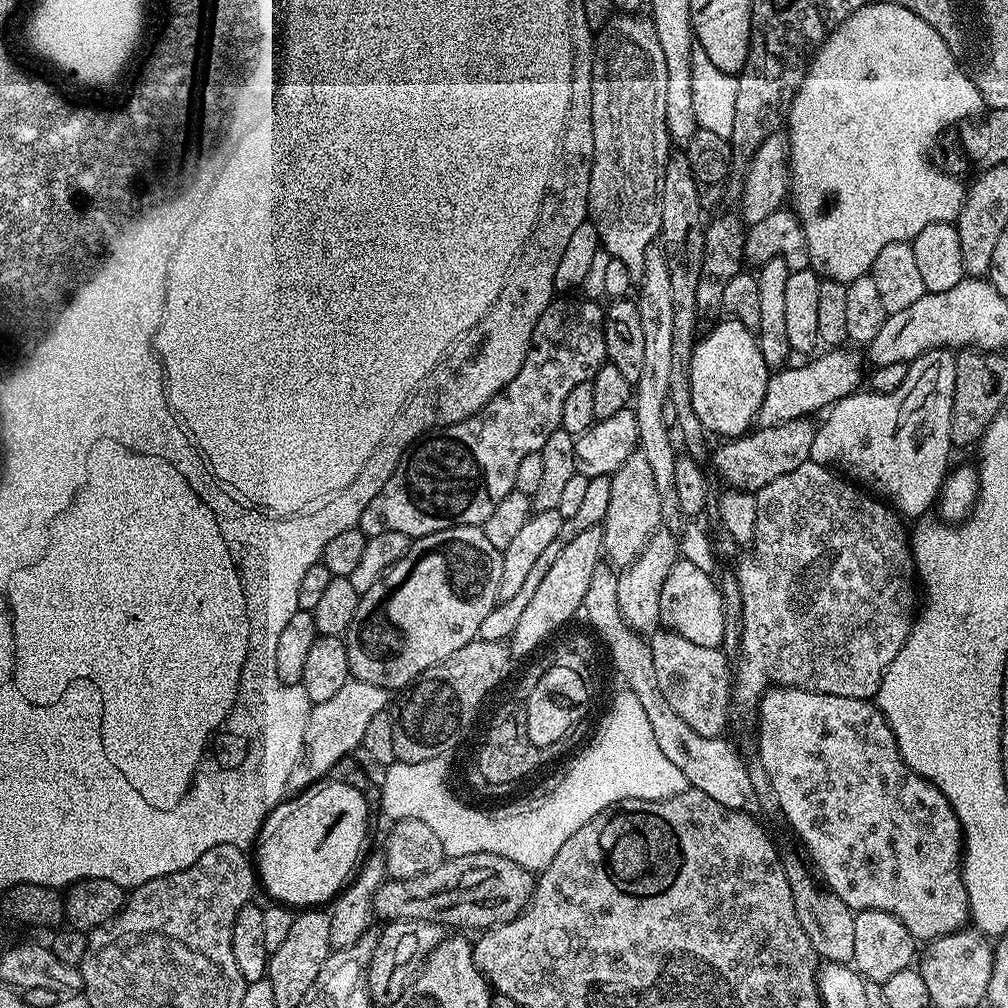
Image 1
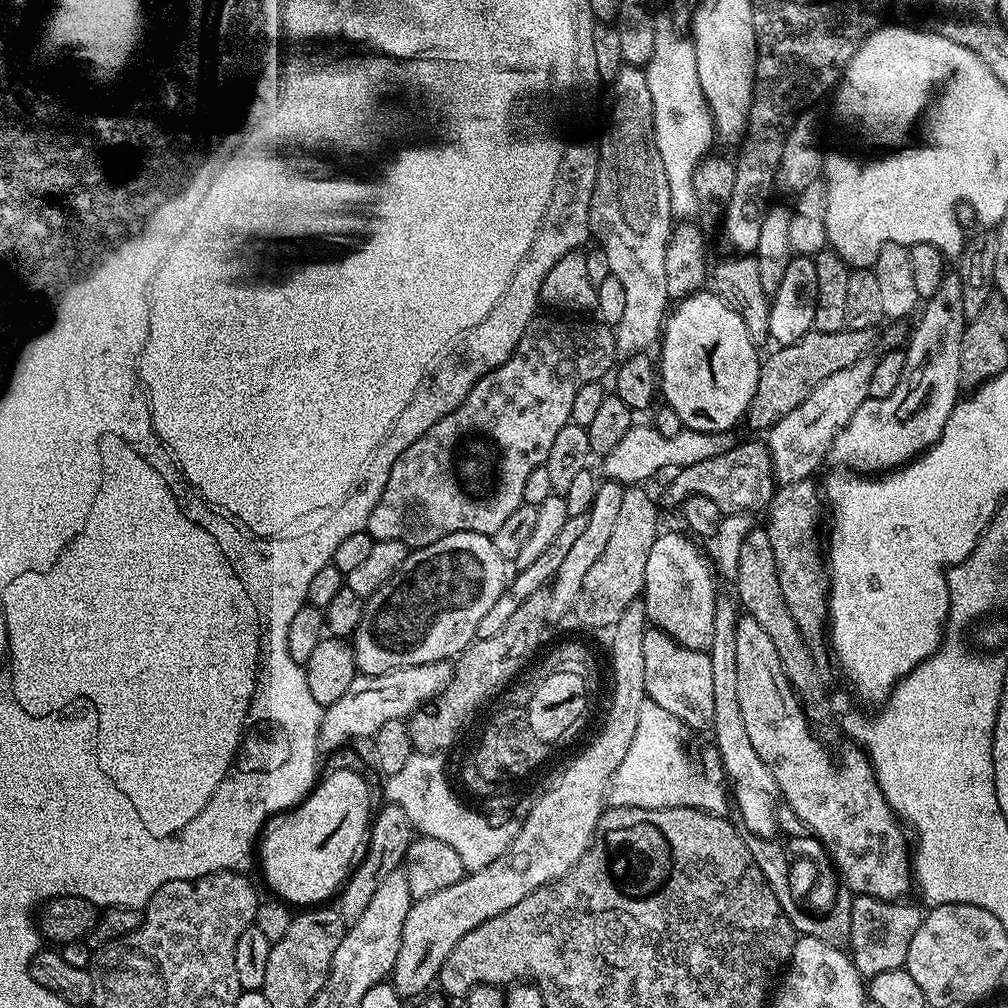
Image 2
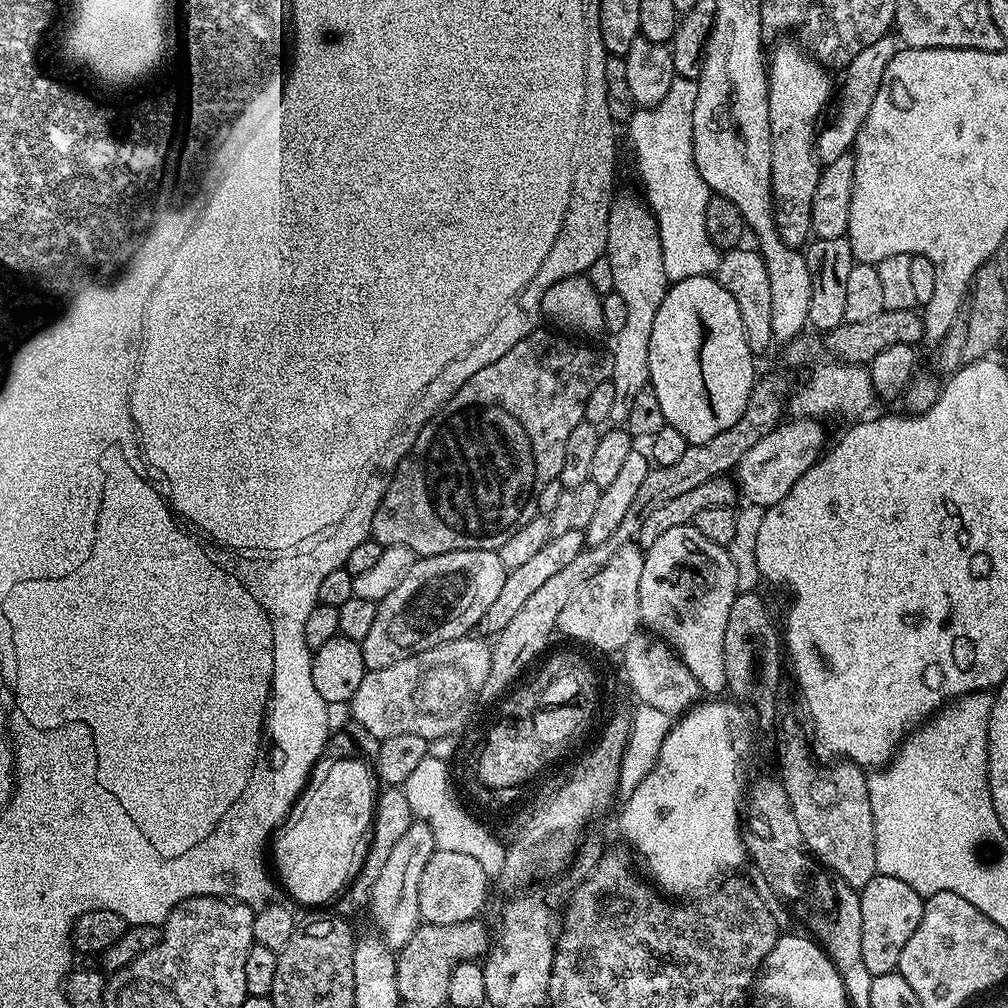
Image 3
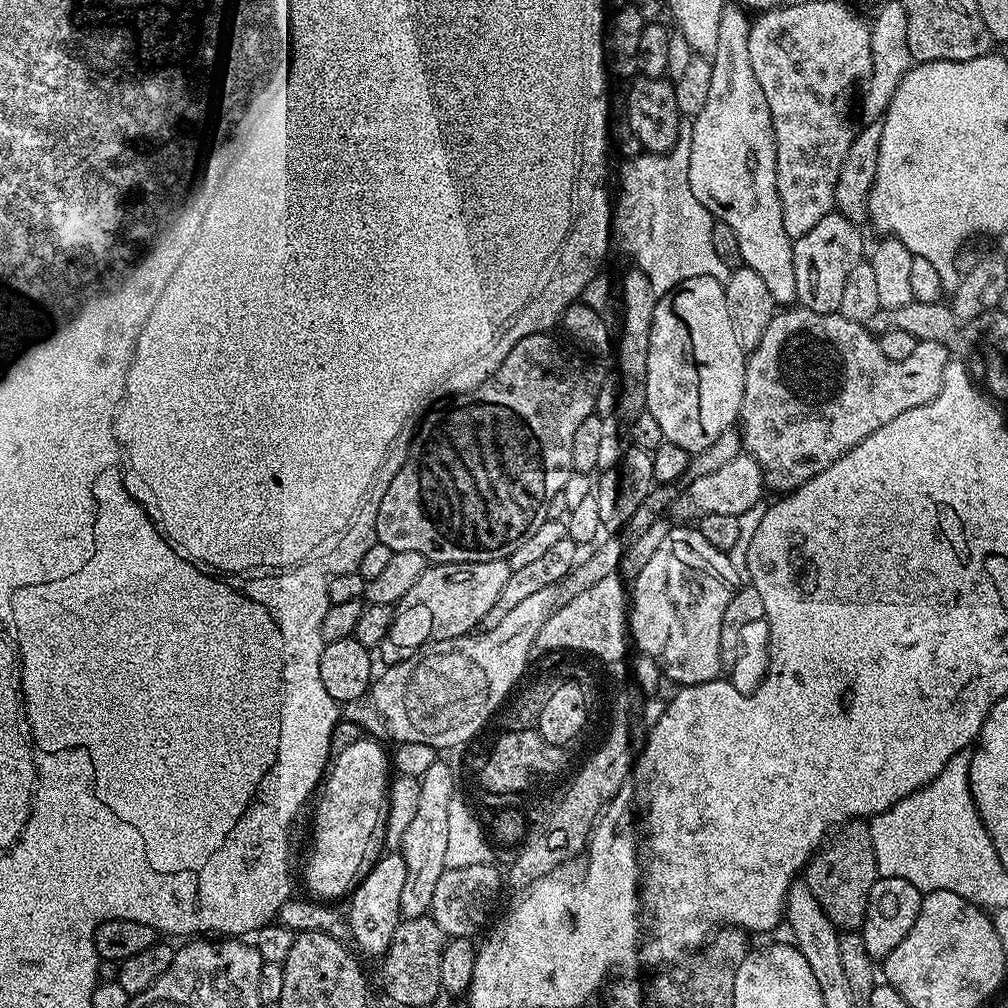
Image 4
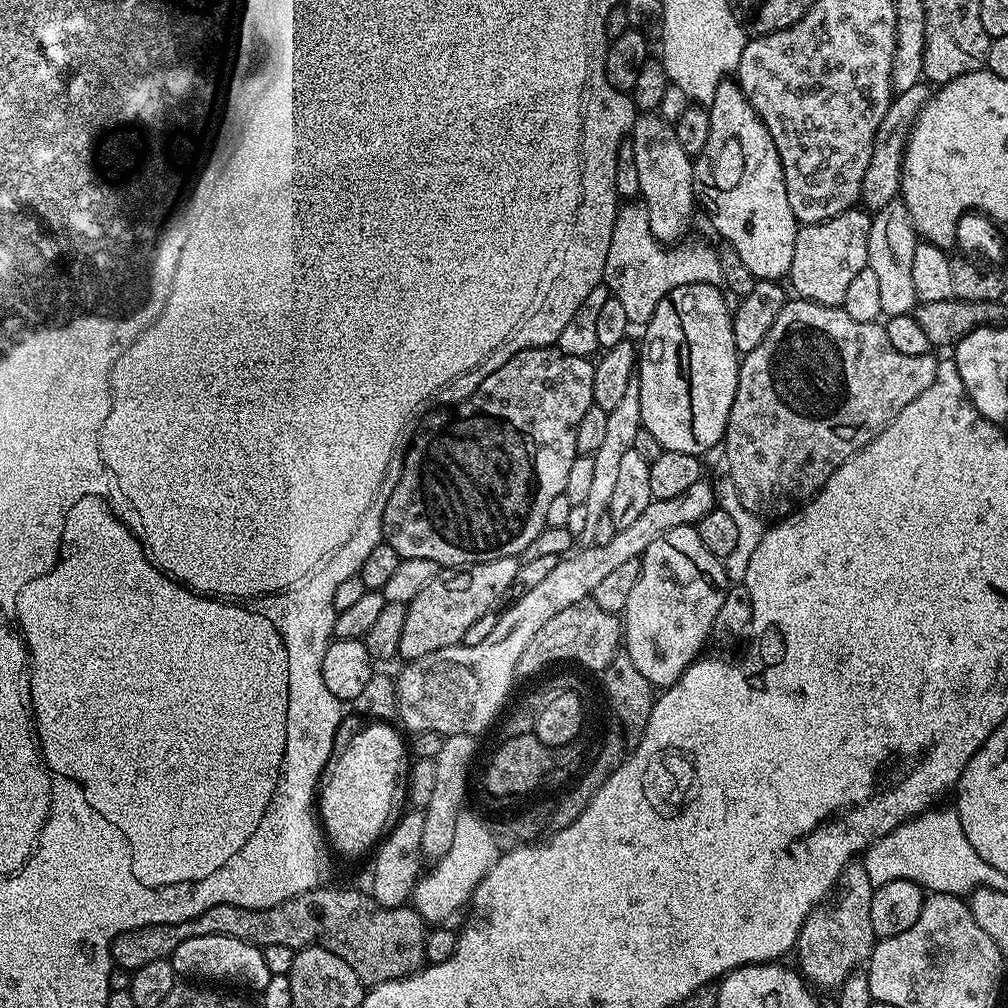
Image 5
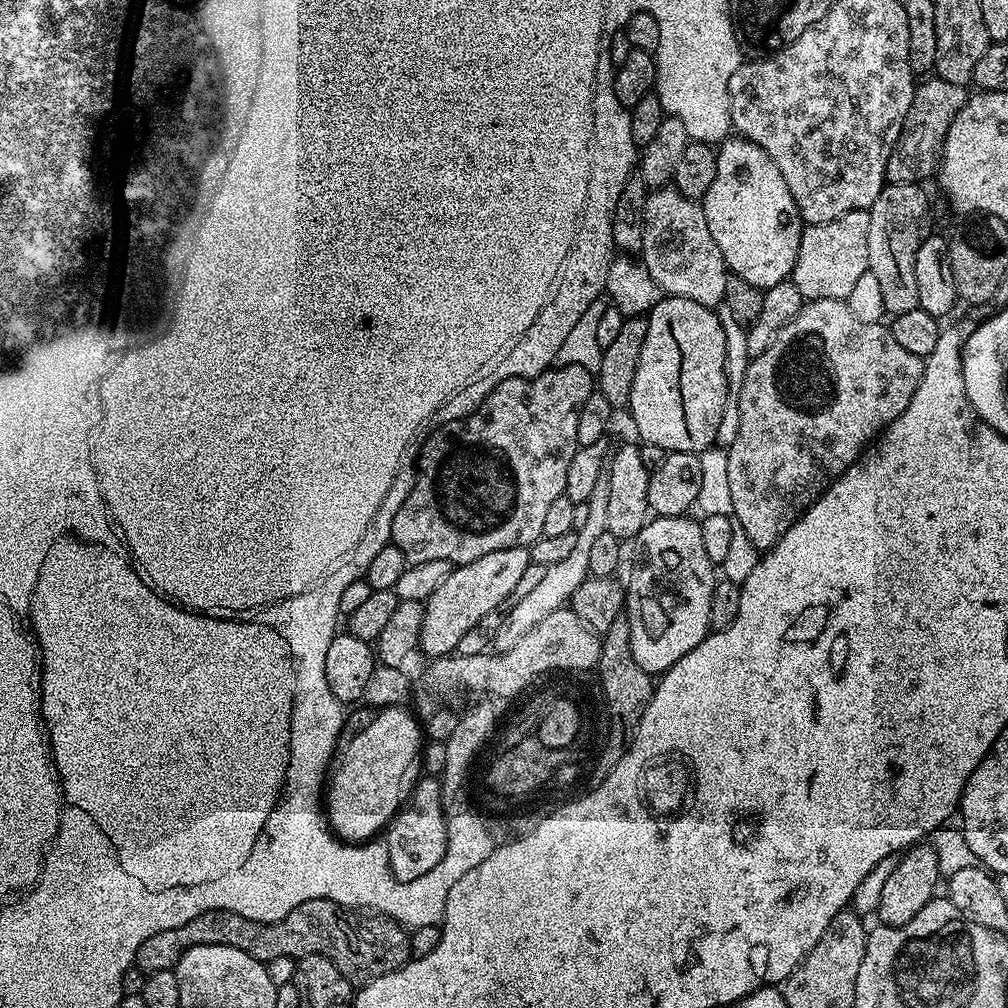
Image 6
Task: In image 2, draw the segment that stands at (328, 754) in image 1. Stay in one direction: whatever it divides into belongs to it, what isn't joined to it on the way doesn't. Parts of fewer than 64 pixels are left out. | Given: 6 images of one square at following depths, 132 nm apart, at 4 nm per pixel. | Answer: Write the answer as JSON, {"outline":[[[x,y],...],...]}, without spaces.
{"outline":[[[439,660],[433,664],[390,670],[377,676],[357,675],[356,680],[350,682],[350,690],[346,690],[338,702],[324,708],[324,717],[320,723],[321,749],[335,750],[345,747],[359,736],[371,737],[385,722],[407,721],[422,705],[436,699],[452,680],[453,671],[449,661]]]}

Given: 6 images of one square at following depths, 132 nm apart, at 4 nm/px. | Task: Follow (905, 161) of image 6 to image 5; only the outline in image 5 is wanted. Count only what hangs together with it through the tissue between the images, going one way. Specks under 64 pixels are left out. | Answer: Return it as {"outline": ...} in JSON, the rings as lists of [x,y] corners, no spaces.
{"outline":[[[924,82],[911,86],[910,90],[896,92],[893,95],[886,118],[882,118],[882,126],[878,126],[876,131],[870,166],[866,166],[866,174],[862,178],[860,199],[869,213],[875,214],[879,208],[900,196],[900,179],[904,173],[904,147],[908,144],[908,135],[912,132],[912,125],[916,123],[917,116],[927,104],[929,95],[929,85]]]}

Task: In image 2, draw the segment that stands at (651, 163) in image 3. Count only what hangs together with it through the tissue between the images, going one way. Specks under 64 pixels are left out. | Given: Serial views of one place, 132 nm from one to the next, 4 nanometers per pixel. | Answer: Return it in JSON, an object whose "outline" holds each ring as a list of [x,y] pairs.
{"outline":[[[671,15],[656,16],[656,33],[654,34],[654,54],[646,65],[648,85],[651,97],[654,98],[654,142],[662,158],[663,170],[666,172],[667,186],[670,187],[671,210],[675,217],[696,216],[694,194],[694,176],[698,166],[709,155],[714,129],[712,115],[708,110],[706,96],[702,94],[702,82],[698,82],[698,54],[691,39],[672,20]]]}

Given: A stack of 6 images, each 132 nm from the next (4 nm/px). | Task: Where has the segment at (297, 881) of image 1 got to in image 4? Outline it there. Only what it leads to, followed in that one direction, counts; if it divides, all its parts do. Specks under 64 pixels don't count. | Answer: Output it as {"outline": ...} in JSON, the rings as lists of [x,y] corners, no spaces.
{"outline":[[[362,738],[358,742],[354,742],[354,746],[350,746],[347,750],[342,750],[342,754],[332,756],[330,763],[322,777],[322,783],[318,788],[318,795],[315,797],[316,813],[312,816],[312,849],[308,852],[308,888],[313,897],[319,898],[324,902],[336,902],[339,896],[347,897],[352,889],[356,887],[362,873],[365,871],[366,863],[364,859],[368,856],[368,851],[372,848],[372,843],[378,841],[384,835],[384,819],[388,817],[388,785],[390,783],[390,756],[384,748],[379,744],[379,739]]]}

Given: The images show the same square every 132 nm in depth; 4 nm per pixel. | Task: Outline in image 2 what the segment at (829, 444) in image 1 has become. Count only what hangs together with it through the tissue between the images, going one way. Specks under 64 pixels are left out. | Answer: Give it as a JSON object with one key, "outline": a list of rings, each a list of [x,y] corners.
{"outline":[[[956,274],[945,275],[942,286],[934,297],[936,312],[924,316],[916,324],[916,333],[906,345],[906,370],[902,370],[902,382],[894,389],[890,398],[873,400],[869,398],[854,410],[850,422],[838,430],[834,442],[828,447],[827,463],[840,470],[851,470],[861,474],[880,474],[885,470],[895,470],[915,460],[942,434],[956,401],[962,392],[960,382],[960,351],[966,321],[962,310],[961,283]]]}

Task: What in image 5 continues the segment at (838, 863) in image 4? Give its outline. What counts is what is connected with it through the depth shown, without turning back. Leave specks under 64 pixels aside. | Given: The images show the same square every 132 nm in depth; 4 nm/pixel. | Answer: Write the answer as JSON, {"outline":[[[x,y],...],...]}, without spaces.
{"outline":[[[863,863],[847,864],[836,880],[827,900],[818,905],[806,918],[796,936],[794,949],[798,971],[813,989],[838,990],[851,972],[857,971],[872,955],[878,937],[870,923],[870,902],[874,885],[866,874]]]}

